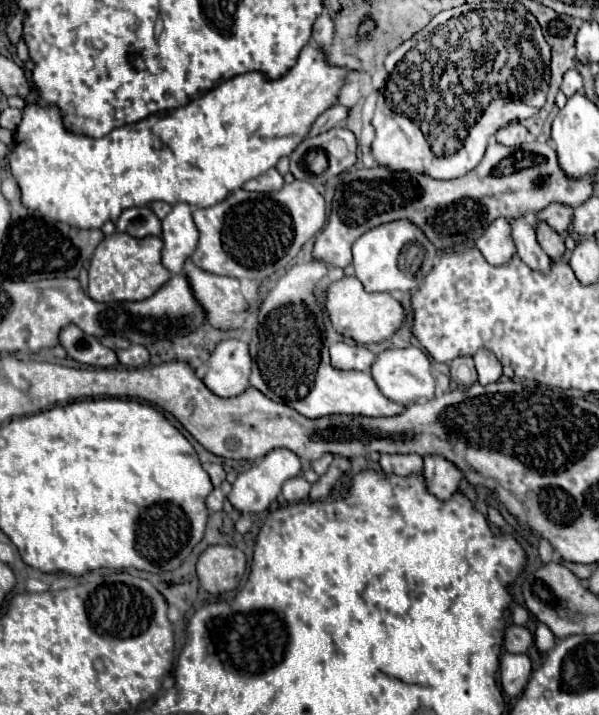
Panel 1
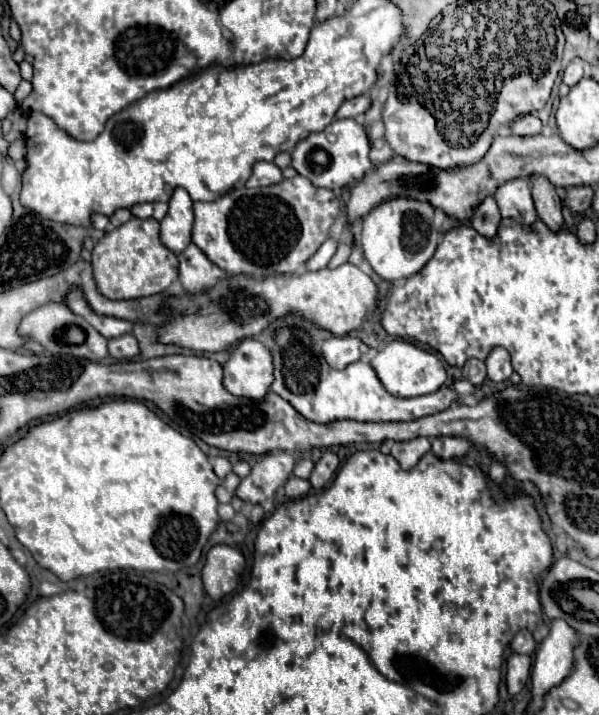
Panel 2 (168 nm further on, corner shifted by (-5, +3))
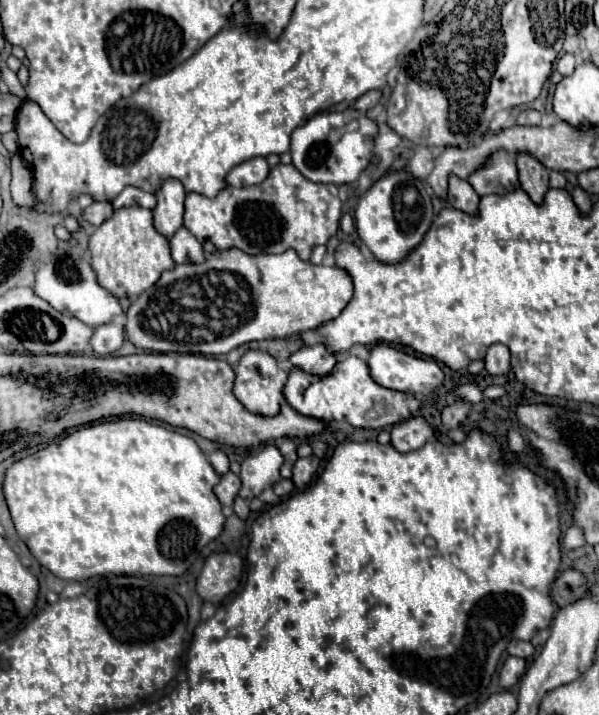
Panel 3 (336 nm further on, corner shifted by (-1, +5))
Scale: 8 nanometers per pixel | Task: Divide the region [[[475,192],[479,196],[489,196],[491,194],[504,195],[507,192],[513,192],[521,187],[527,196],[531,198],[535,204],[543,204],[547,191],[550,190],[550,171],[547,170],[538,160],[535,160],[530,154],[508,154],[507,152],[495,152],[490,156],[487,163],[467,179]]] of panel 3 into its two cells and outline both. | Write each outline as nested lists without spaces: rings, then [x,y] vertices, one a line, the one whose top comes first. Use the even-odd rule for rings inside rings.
[[[495,152],[487,163],[467,179],[479,196],[504,195],[520,187],[516,155]]]
[[[527,153],[516,155],[516,165],[522,190],[535,204],[543,204],[550,190],[550,171]]]

